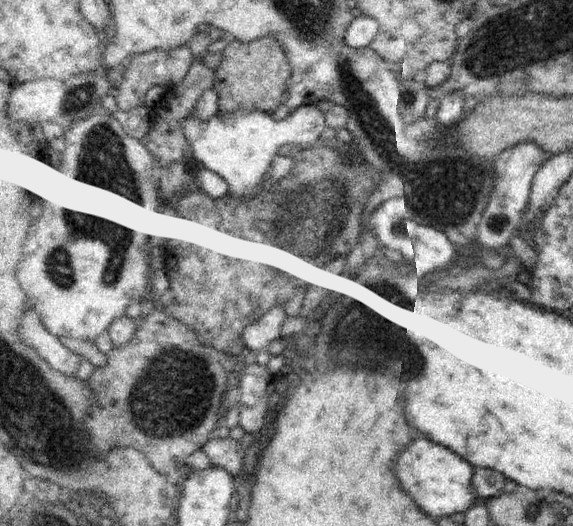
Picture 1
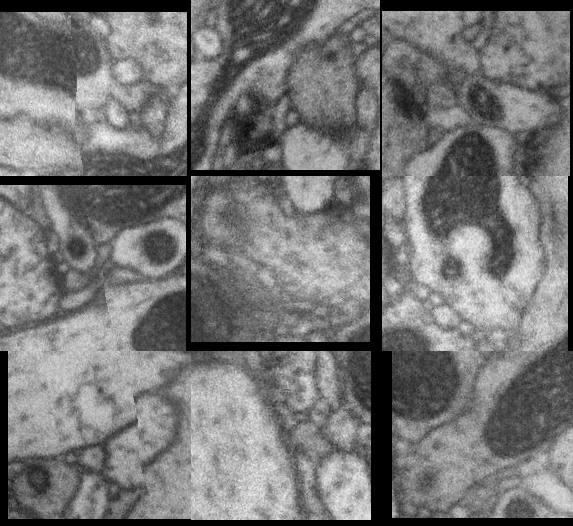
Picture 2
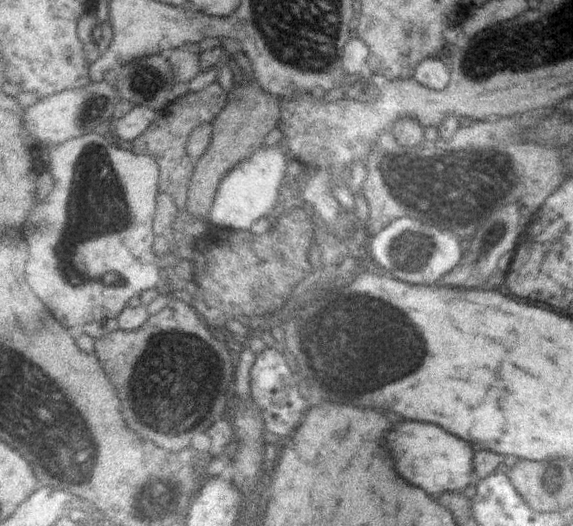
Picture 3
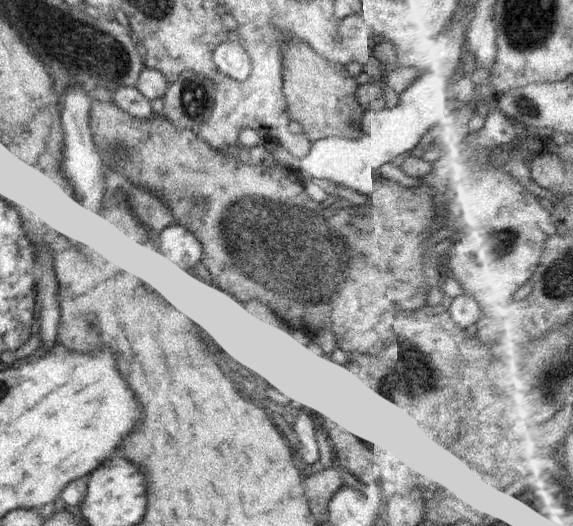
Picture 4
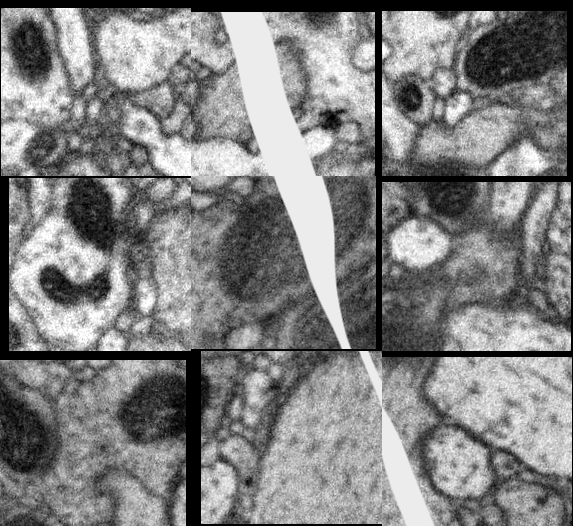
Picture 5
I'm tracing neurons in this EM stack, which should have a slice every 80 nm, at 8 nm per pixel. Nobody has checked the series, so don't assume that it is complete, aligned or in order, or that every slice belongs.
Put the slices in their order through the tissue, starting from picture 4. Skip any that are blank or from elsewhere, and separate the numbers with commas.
4, 5, 1, 2, 3

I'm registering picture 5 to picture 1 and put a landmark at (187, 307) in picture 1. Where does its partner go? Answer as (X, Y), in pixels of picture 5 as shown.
(175, 316)

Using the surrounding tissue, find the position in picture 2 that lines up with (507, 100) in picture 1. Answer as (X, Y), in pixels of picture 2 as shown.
(62, 120)

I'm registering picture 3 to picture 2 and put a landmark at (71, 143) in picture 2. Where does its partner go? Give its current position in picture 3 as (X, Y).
(499, 126)

